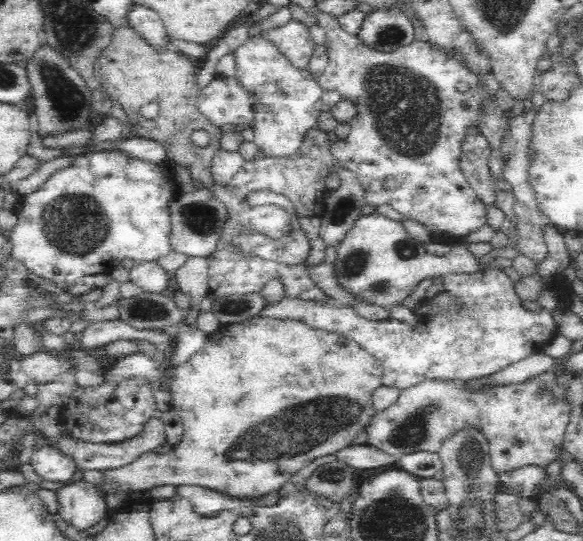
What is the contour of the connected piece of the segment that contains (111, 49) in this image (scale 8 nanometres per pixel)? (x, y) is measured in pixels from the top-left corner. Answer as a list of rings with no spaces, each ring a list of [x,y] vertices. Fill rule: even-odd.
[[[127,25],[114,27],[111,42],[95,60],[95,79],[109,100],[119,102],[119,106],[127,113],[129,125],[125,126],[126,136],[149,138],[163,144],[168,160],[186,168],[197,188],[208,189],[214,183],[210,162],[220,149],[222,130],[212,124],[196,106],[199,92],[197,67],[195,60],[177,50],[151,48],[141,35]],[[147,103],[159,105],[158,115],[152,120],[140,114],[140,108]],[[200,129],[211,136],[207,146],[195,146],[190,140],[191,134]]]

